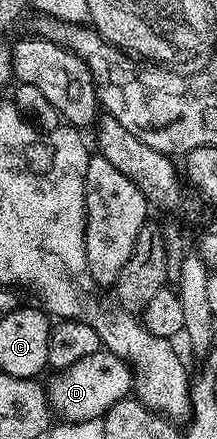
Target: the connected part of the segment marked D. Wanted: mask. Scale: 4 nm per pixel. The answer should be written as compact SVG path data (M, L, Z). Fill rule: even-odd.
M107 350L90 354L88 358L82 358L82 362L74 362L74 366L53 371L51 375L46 380L48 403L53 413L64 422L99 420L134 388L134 377L128 363Z

